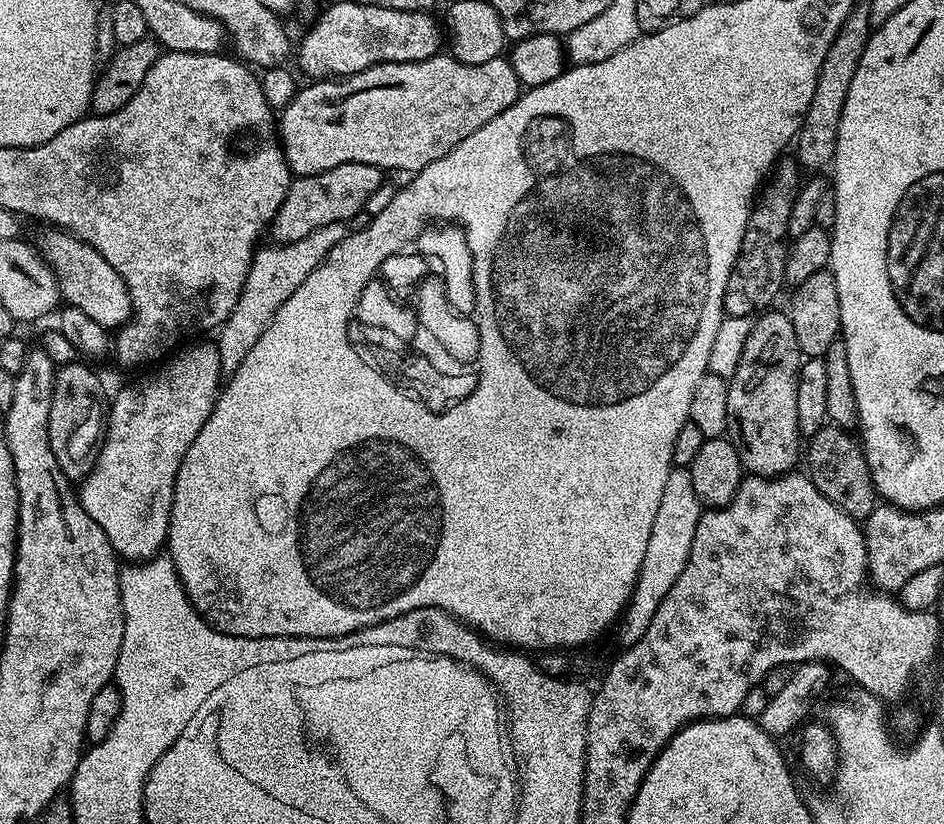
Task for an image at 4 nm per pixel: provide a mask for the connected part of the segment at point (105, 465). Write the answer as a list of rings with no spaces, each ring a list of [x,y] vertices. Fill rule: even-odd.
[[[215,343],[183,348],[169,355],[159,367],[152,370],[157,372],[134,381],[129,388],[124,388],[116,397],[111,397],[106,431],[96,453],[96,461],[88,477],[78,484],[78,495],[84,512],[90,514],[98,526],[102,526],[106,538],[110,538],[110,546],[124,562],[151,560],[165,547],[178,466],[182,466],[182,458],[186,458],[190,442],[198,438],[198,430],[206,426],[206,418],[210,418],[216,398],[220,395],[220,351]]]

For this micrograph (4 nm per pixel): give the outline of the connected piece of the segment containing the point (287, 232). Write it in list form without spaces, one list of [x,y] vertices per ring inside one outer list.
[[[346,162],[342,166],[334,166],[334,170],[326,170],[322,174],[313,176],[296,176],[278,214],[272,219],[270,236],[272,232],[273,237],[271,239],[278,244],[289,244],[298,242],[298,238],[306,238],[306,234],[310,234],[322,226],[352,222],[356,215],[361,215],[365,211],[367,199],[385,183],[384,176],[385,173],[381,169],[375,168],[373,164],[363,164],[362,162]]]

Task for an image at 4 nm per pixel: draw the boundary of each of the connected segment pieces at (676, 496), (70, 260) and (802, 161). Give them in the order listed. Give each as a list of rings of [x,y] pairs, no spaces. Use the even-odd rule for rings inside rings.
[[[673,467],[666,478],[666,487],[662,490],[662,503],[658,506],[658,515],[654,517],[650,542],[646,542],[646,558],[642,558],[638,582],[634,586],[630,602],[624,607],[623,616],[618,621],[621,645],[638,642],[642,634],[646,634],[654,614],[658,614],[658,606],[662,606],[662,598],[666,598],[666,594],[670,594],[670,586],[678,582],[678,574],[686,570],[690,546],[694,546],[694,530],[698,530],[701,511],[698,494],[694,494],[694,478],[690,478],[687,468]]]
[[[53,227],[47,231],[44,241],[38,244],[38,251],[44,261],[51,265],[52,273],[60,282],[63,303],[67,307],[82,310],[82,314],[94,318],[98,326],[109,330],[119,330],[129,323],[132,319],[132,303],[126,282],[122,282],[118,270],[114,270],[114,266],[110,266],[110,262],[106,262],[106,258],[102,258],[94,246],[73,236],[71,232]]]
[[[864,2],[857,3],[856,7],[850,10],[846,22],[842,22],[842,30],[838,30],[826,54],[826,62],[822,64],[814,98],[810,98],[810,110],[806,110],[804,125],[794,141],[794,152],[796,148],[794,159],[801,169],[809,168],[809,173],[816,174],[827,169],[836,156],[842,106],[846,106],[846,94],[850,94],[850,82],[854,79],[854,70],[858,70],[858,62],[862,62],[862,50],[866,50],[866,42],[870,35],[868,14],[868,6]]]

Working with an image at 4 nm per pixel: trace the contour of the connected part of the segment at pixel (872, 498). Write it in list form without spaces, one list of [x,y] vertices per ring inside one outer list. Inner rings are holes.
[[[828,422],[814,433],[806,444],[808,468],[806,475],[848,516],[862,522],[876,508],[878,497],[872,485],[872,471],[868,468],[868,458],[861,441],[849,429],[840,428]]]

